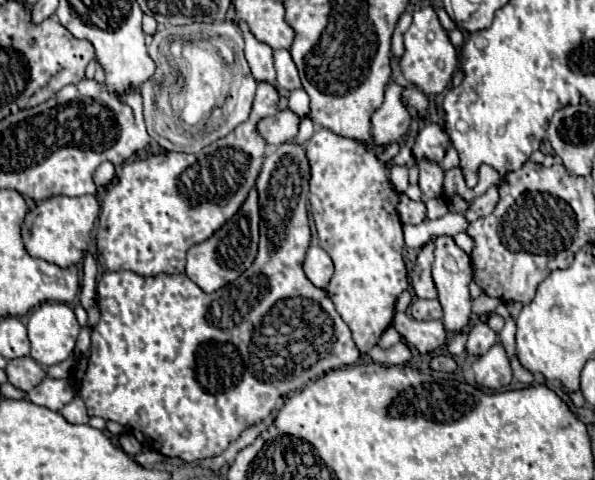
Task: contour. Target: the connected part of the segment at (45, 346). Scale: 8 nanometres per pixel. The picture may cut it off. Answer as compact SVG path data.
M42 303L28 319L32 359L50 367L66 361L76 345L80 325L66 303Z

